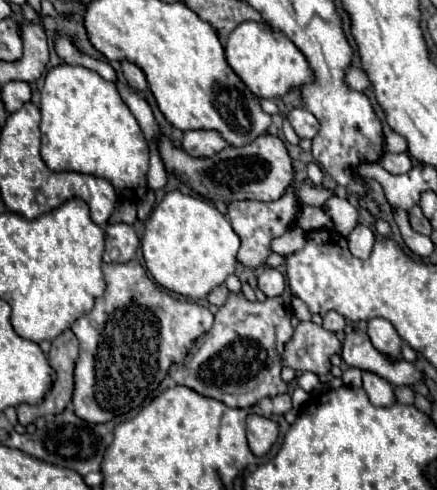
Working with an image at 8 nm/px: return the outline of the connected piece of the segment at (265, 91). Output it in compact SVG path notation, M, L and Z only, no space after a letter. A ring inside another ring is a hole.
M241 22L227 38L225 58L233 72L247 84L247 88L259 98L279 98L291 88L313 80L313 72L301 50L279 30L261 22Z

